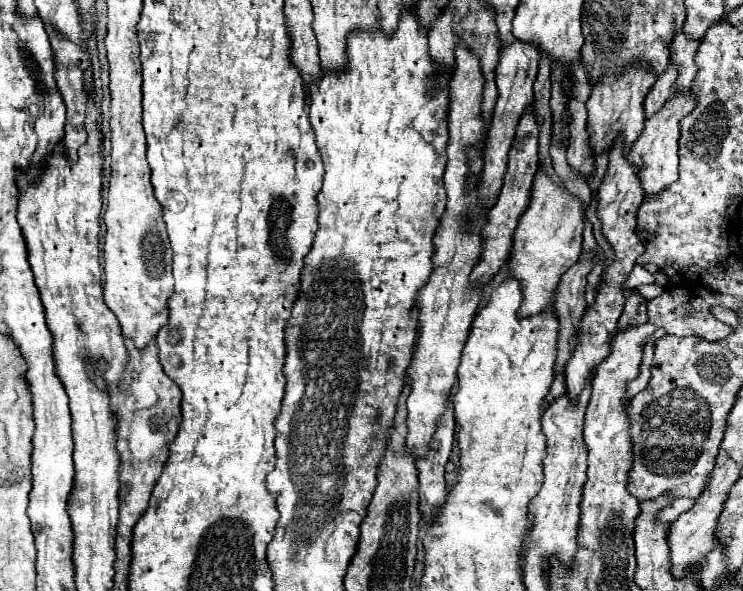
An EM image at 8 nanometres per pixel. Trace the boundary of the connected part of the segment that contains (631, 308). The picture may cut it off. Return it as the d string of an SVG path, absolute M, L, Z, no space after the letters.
M632 295L622 311L620 317L620 327L628 327L628 323L646 323L648 315L646 315L646 301L640 295Z

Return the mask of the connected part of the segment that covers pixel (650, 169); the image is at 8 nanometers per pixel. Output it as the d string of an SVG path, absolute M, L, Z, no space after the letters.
M692 89L688 93L674 91L672 97L662 105L662 109L646 119L640 137L634 141L632 151L628 153L628 159L632 159L636 167L640 167L640 181L644 183L646 195L660 193L660 189L678 179L680 119L688 115L694 107L696 107L696 93Z

